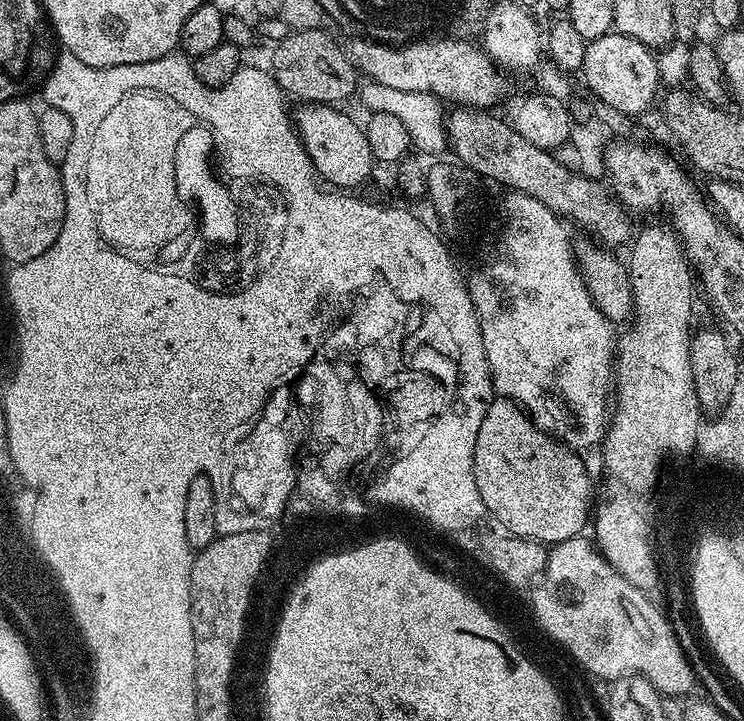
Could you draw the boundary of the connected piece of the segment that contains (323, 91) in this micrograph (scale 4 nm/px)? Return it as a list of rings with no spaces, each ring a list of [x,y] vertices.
[[[323,27],[305,28],[296,30],[289,34],[284,40],[279,41],[275,45],[276,48],[272,52],[272,64],[270,63],[270,71],[272,76],[278,82],[278,86],[289,97],[297,96],[300,102],[311,102],[313,104],[330,104],[339,105],[339,100],[344,100],[356,88],[356,72],[358,76],[358,68],[352,65],[352,60],[343,52],[343,47],[338,44],[330,48],[330,44],[324,42]]]

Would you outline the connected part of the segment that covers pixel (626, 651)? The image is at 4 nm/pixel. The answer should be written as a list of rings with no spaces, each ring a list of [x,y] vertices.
[[[579,536],[554,545],[552,566],[536,594],[536,610],[544,628],[564,642],[590,668],[595,679],[611,682],[636,673],[648,677],[664,696],[684,696],[697,689],[698,681],[684,646],[681,646],[663,612],[643,589],[634,586],[610,566],[591,539],[585,538]]]

